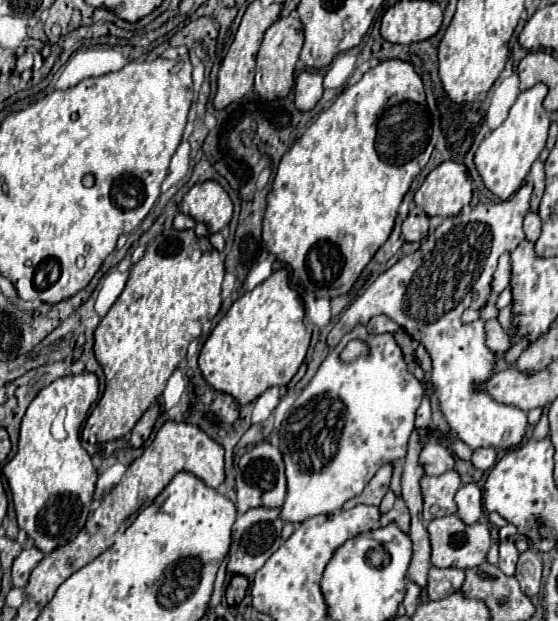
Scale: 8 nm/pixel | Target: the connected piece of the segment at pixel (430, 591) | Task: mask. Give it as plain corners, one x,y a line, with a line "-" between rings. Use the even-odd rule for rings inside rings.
429,567
429,579
427,579
427,599
429,601
439,601
455,591
459,591
459,587
463,585
465,573
461,569
437,569
437,567

